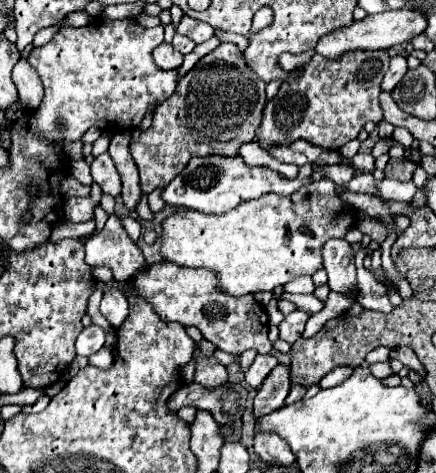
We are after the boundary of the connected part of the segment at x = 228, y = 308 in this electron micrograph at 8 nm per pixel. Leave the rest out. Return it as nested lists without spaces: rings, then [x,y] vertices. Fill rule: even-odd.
[[[158,262],[146,268],[140,268],[126,284],[98,282],[102,292],[110,288],[118,288],[122,292],[132,292],[146,302],[152,304],[154,312],[164,322],[180,322],[182,326],[198,326],[208,342],[216,348],[242,354],[248,348],[256,348],[258,354],[268,354],[272,350],[272,342],[268,340],[268,314],[262,304],[248,296],[224,296],[224,292],[216,292],[216,276],[208,270],[176,266],[172,262]]]

